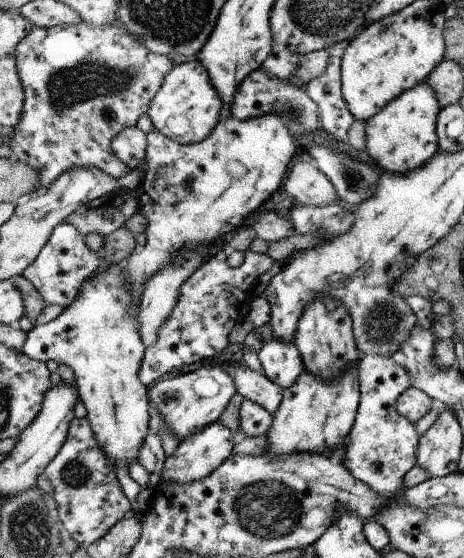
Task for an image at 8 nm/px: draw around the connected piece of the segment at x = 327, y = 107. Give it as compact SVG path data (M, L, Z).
M355 37L328 48L329 63L325 73L304 86L309 97L318 105L323 134L335 137L335 141L343 141L344 144L349 143L350 127L355 125L356 120L347 109L342 92L342 59L353 39Z

